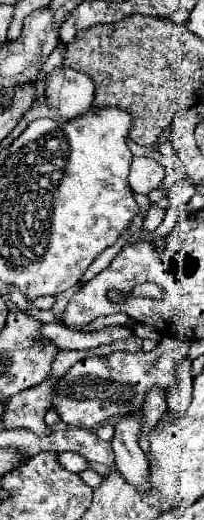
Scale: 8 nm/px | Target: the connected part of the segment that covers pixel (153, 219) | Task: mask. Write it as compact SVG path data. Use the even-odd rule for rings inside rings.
M152 206L150 212L148 212L148 216L146 216L146 230L154 232L154 230L162 224L164 214L166 214L166 210L162 210L162 208L158 208L158 206Z

